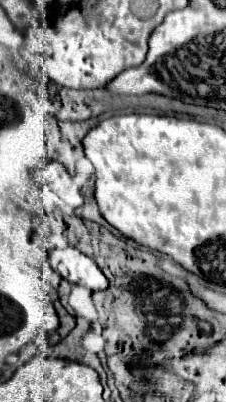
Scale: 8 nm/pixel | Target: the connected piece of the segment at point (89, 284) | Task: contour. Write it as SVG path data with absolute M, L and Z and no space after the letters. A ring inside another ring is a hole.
M65 247L65 249L53 249L49 253L49 261L53 271L57 271L63 279L69 283L83 285L87 289L107 289L107 279L101 273L101 269L95 265L95 261L75 247Z

